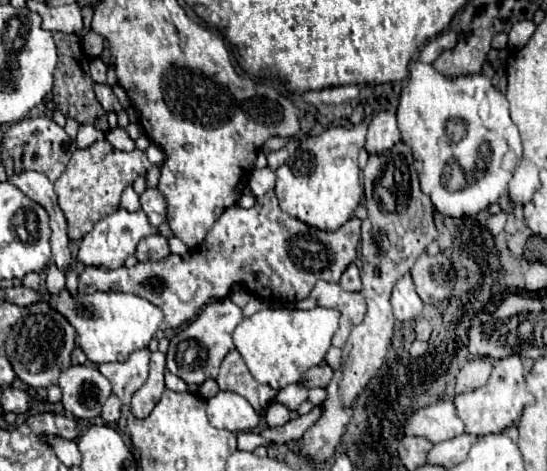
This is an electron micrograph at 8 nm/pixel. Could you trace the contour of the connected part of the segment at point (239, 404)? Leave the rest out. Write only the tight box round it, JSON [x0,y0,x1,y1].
[207,391,257,433]

